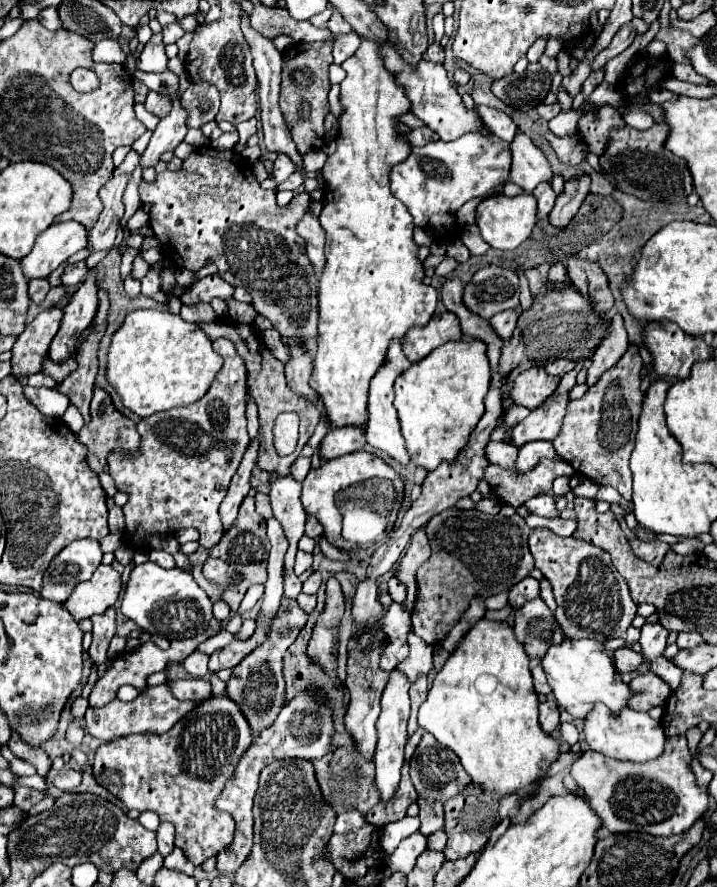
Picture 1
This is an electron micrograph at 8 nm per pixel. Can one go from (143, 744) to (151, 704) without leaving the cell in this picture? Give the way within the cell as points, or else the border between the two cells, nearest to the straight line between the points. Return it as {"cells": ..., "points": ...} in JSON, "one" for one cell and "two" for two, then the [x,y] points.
{"cells":"two","points":[[103,742],[110,742],[117,738],[129,737],[135,734],[163,735],[170,731],[182,717],[185,717],[201,704],[204,704],[205,701]]}

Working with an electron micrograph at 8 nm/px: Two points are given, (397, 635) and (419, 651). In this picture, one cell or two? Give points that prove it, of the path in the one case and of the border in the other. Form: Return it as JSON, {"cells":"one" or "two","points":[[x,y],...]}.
{"cells":"two","points":[[396,671],[397,666],[409,657],[409,643],[407,639],[408,634],[411,631]]}

